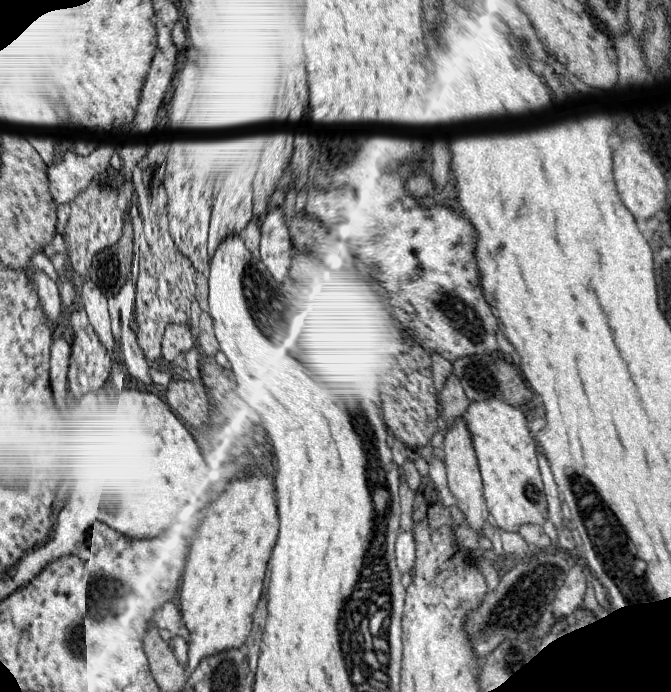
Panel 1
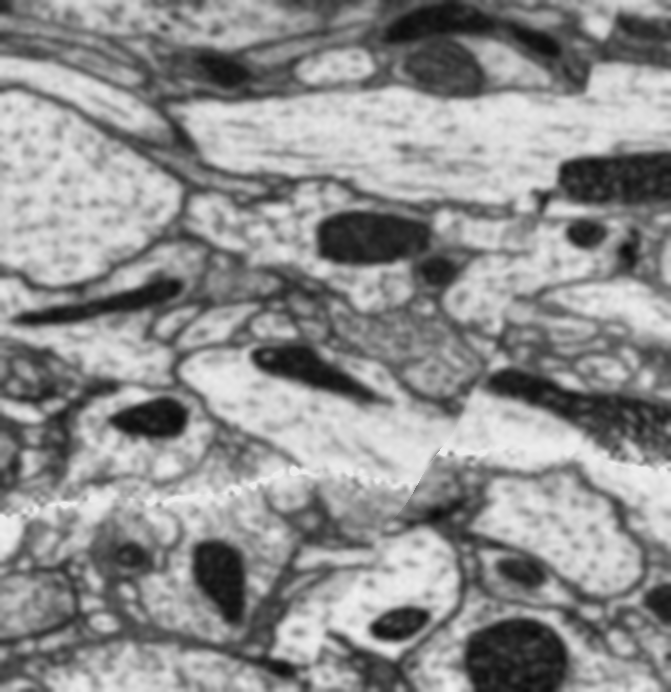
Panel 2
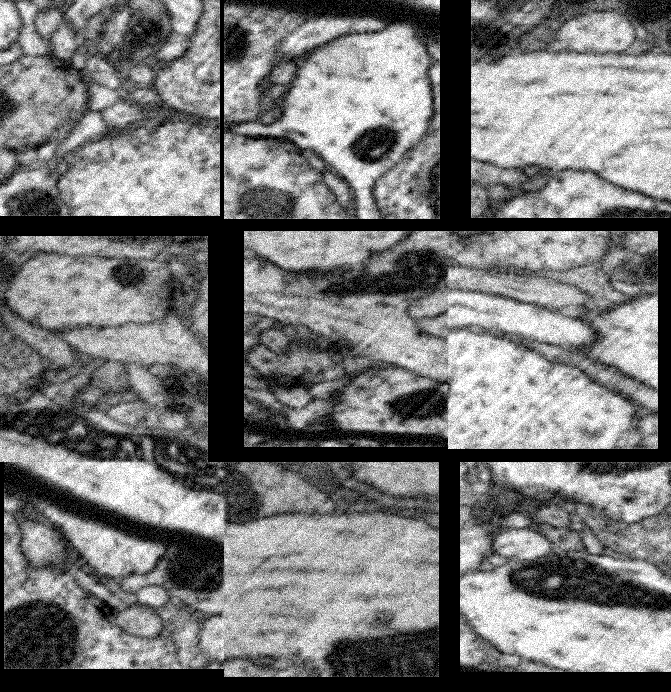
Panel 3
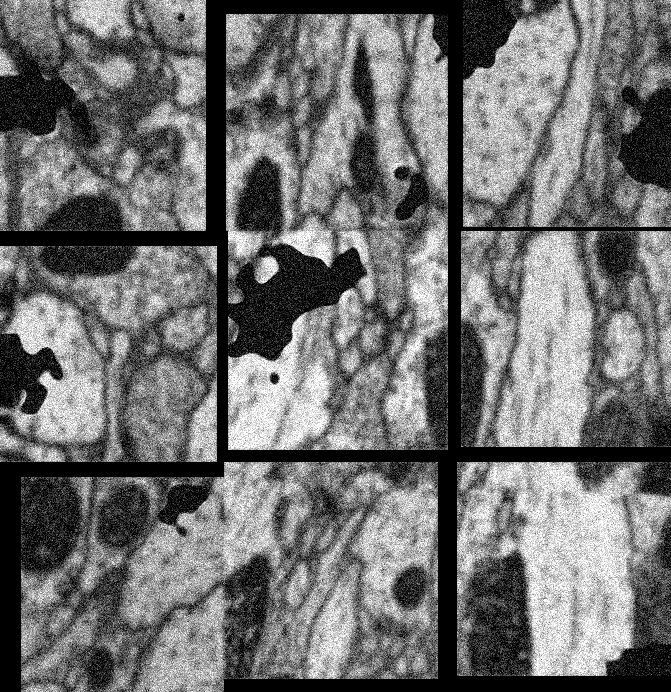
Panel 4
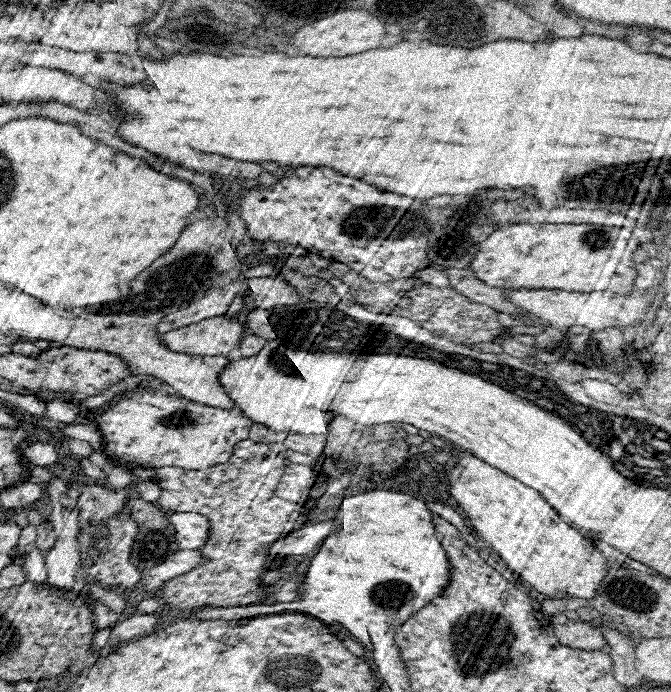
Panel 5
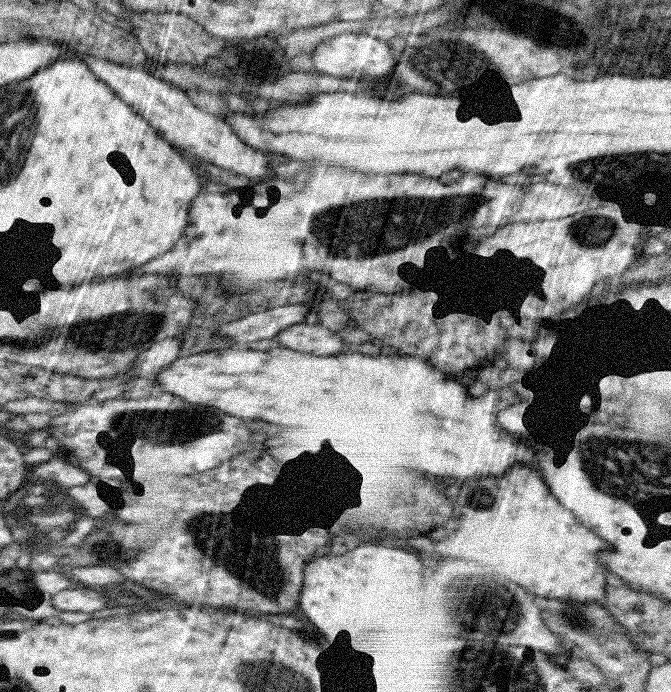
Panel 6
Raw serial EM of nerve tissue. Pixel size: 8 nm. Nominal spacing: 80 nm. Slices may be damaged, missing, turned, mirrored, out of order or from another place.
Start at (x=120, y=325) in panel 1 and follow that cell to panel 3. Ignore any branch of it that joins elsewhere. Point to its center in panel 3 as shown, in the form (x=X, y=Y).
(x=185, y=11)

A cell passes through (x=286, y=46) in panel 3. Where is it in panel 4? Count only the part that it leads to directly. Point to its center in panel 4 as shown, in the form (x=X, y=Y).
(x=196, y=547)

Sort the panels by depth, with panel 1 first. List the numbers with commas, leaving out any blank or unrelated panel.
1, 5, 3, 2, 4, 6

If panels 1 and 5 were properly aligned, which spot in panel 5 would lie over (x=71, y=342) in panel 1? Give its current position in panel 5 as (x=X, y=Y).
(x=196, y=600)

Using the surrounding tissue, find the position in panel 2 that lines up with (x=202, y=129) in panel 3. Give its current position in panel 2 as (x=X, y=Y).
(x=190, y=649)

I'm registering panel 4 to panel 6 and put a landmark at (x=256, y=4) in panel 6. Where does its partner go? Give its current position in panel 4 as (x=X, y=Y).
(x=670, y=261)

